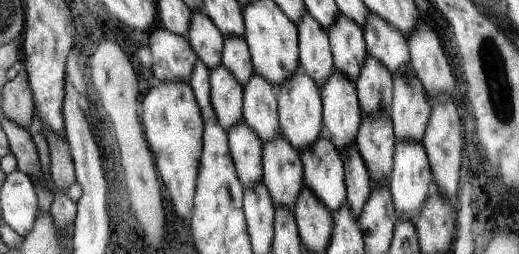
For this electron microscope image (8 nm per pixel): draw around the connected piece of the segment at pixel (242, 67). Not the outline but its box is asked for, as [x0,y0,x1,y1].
[222,37,254,86]

